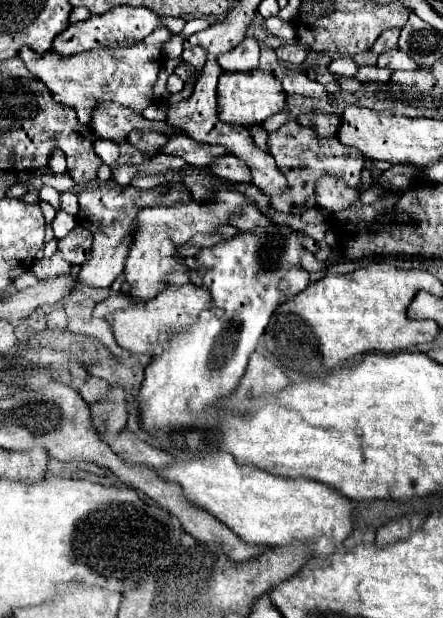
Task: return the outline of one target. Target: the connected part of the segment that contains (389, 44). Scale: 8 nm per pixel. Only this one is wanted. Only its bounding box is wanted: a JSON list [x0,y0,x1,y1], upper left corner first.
[373,28,399,54]

